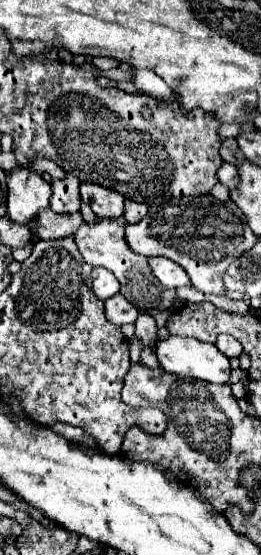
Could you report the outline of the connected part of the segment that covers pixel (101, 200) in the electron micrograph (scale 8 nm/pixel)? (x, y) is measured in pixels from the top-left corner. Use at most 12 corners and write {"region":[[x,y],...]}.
{"region":[[80,185],[80,199],[98,217],[122,217],[124,197]]}

